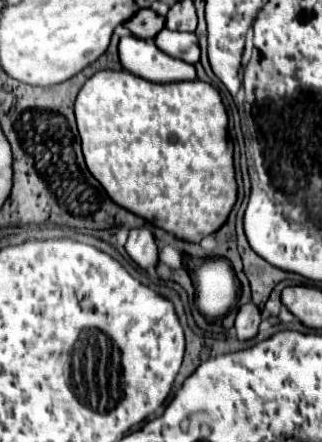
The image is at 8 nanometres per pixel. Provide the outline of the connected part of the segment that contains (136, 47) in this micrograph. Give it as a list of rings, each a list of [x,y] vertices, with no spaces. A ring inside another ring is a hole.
[[[124,36],[120,40],[120,62],[126,72],[156,84],[196,80],[196,70],[192,64],[164,54],[156,48],[154,40]]]

